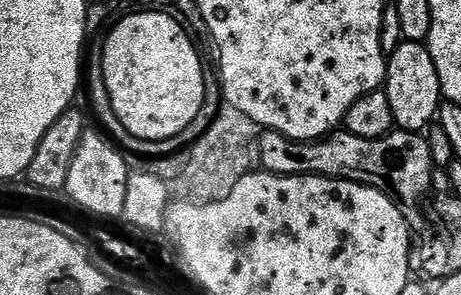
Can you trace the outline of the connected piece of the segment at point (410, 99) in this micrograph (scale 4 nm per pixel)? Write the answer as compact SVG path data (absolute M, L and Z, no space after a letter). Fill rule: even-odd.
M403 40L387 58L388 71L382 92L390 99L390 111L397 130L423 134L437 120L442 104L440 80L427 44Z

